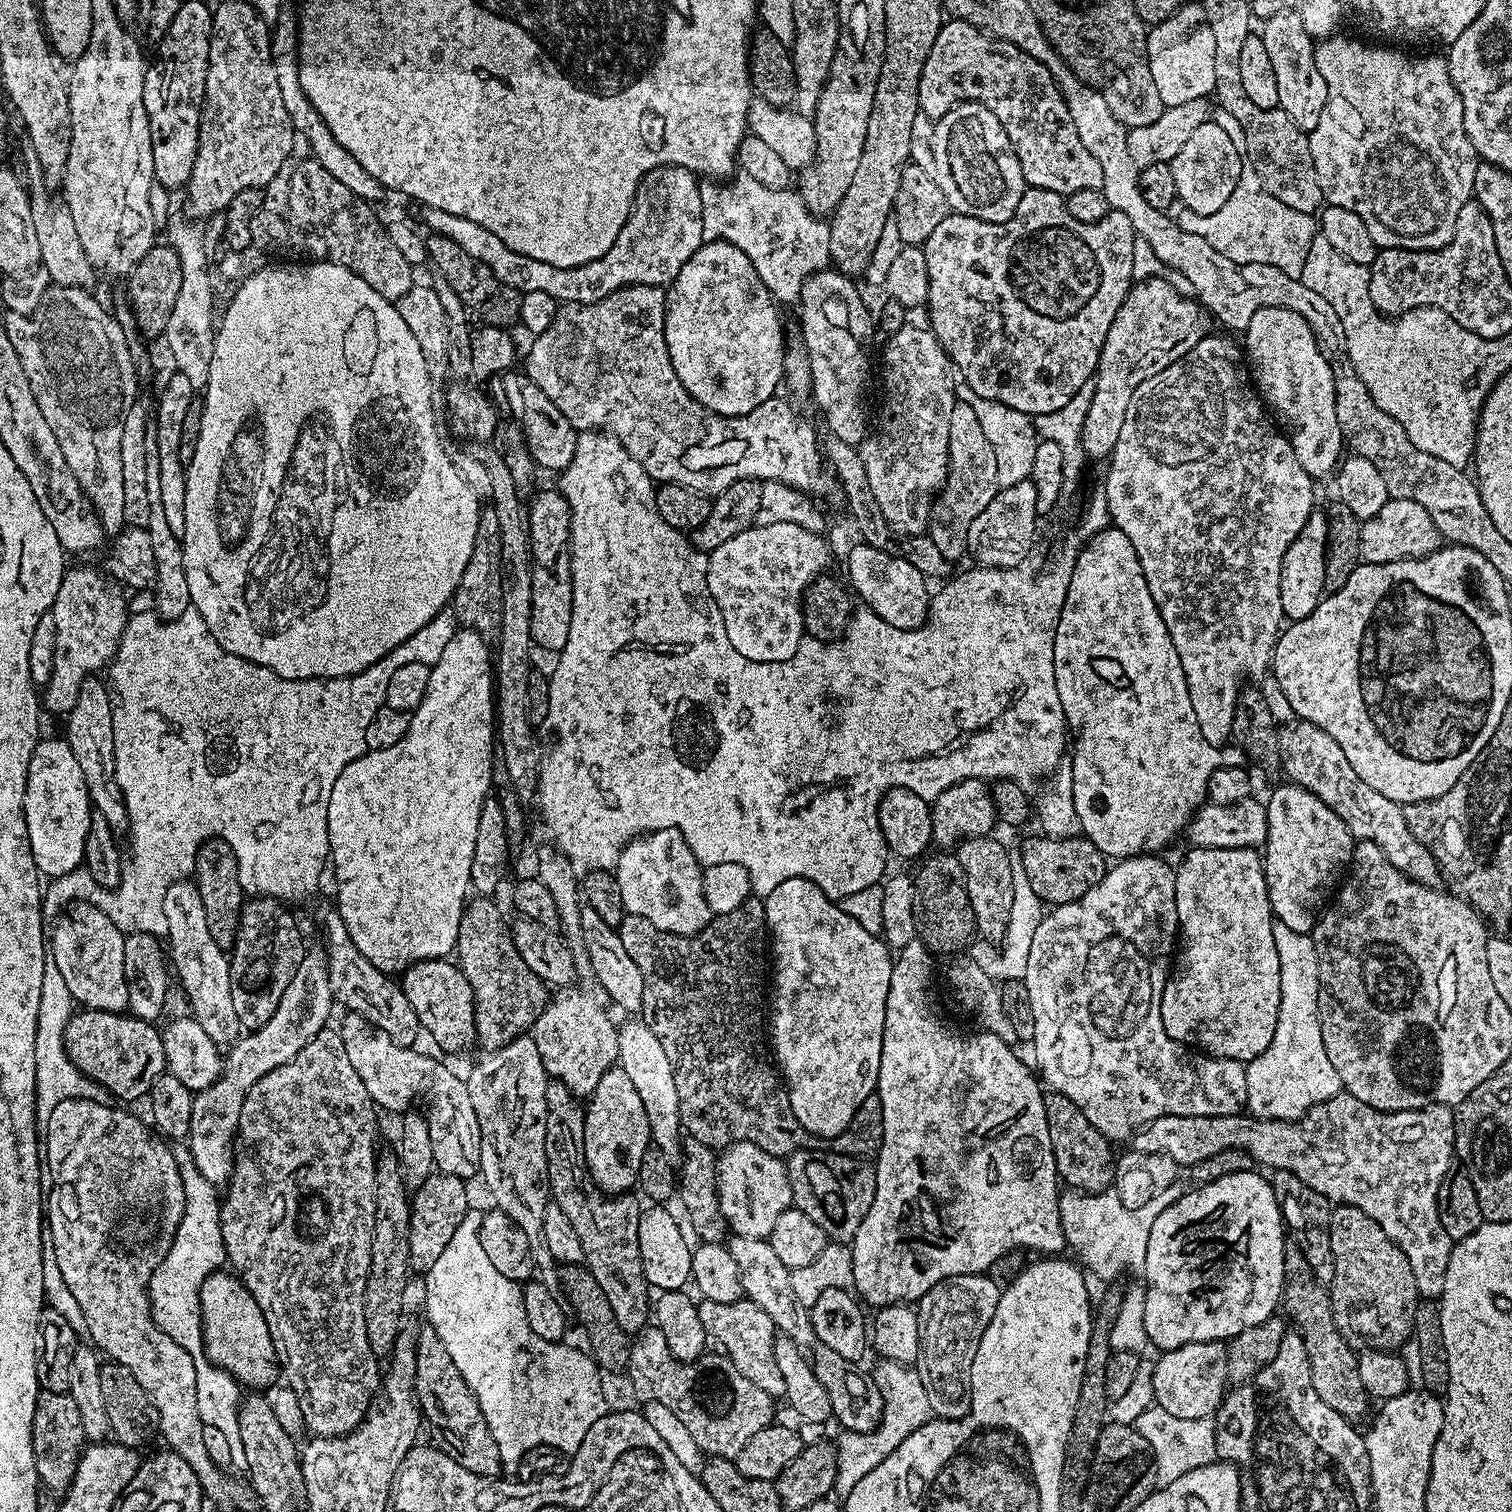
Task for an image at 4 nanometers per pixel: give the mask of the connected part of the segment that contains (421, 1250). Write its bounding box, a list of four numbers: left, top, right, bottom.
[410,1171,470,1274]

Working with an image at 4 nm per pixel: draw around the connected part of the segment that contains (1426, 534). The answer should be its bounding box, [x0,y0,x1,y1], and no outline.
[1359,499,1442,564]

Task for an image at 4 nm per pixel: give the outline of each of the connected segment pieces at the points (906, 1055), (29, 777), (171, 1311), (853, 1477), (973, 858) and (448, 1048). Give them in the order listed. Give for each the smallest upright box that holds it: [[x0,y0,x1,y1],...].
[[850,938,1066,1310],[24,739,93,877],[148,1147,242,1437],[835,1359,933,1494],[955,835,1014,941],[398,959,477,1052]]

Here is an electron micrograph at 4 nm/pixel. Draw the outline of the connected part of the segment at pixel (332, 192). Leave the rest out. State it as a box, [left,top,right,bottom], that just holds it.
[252,158,414,302]

